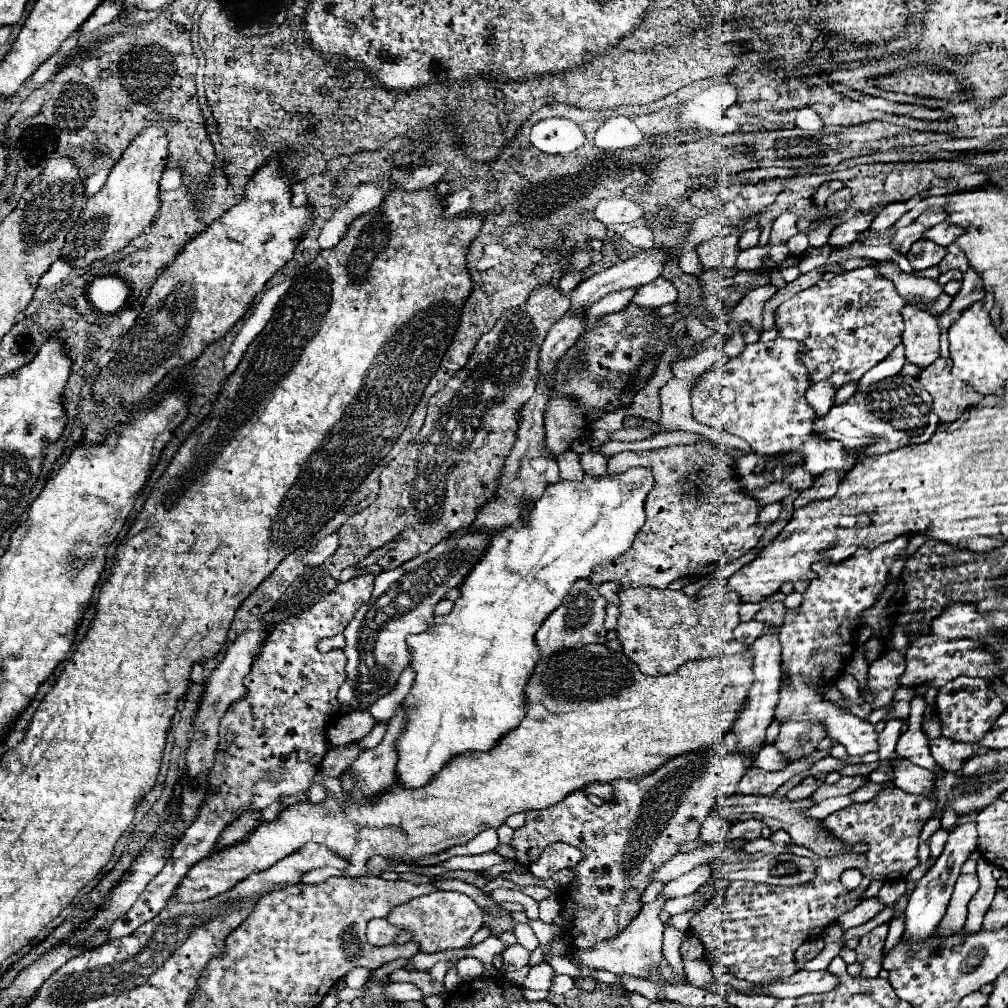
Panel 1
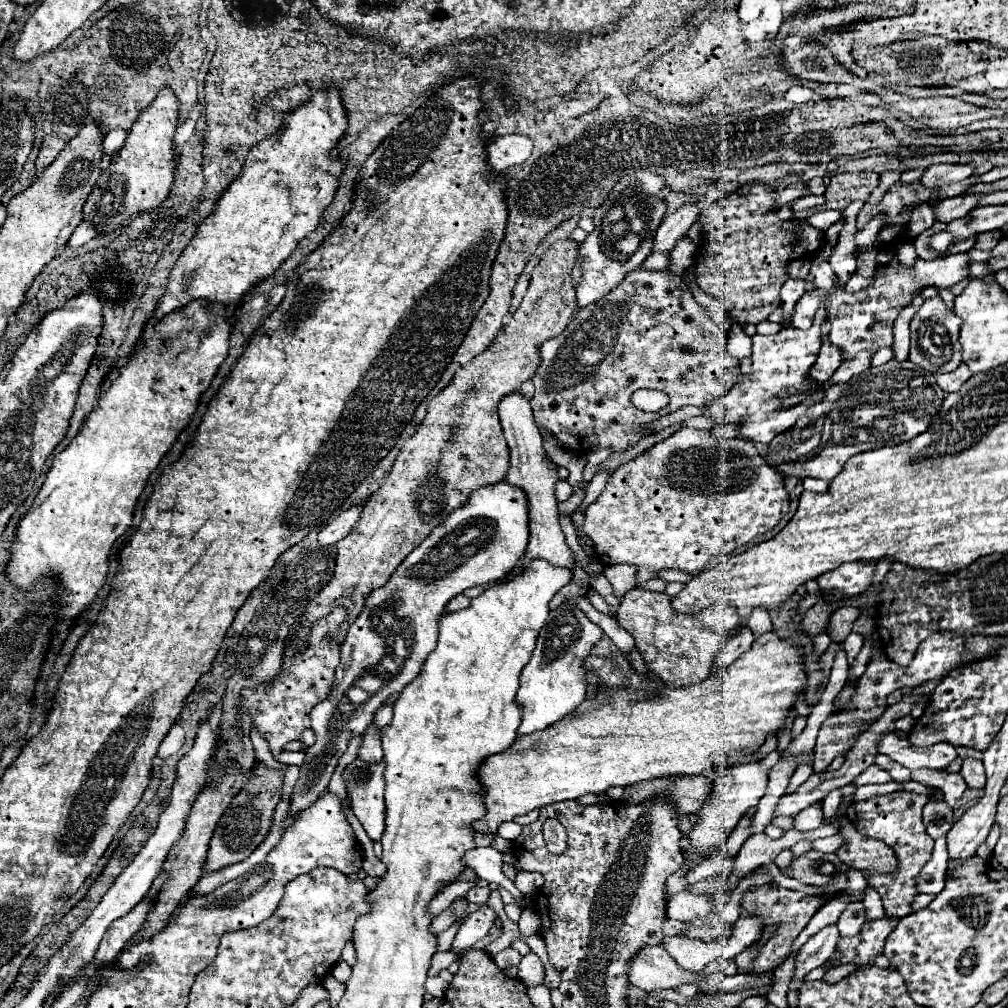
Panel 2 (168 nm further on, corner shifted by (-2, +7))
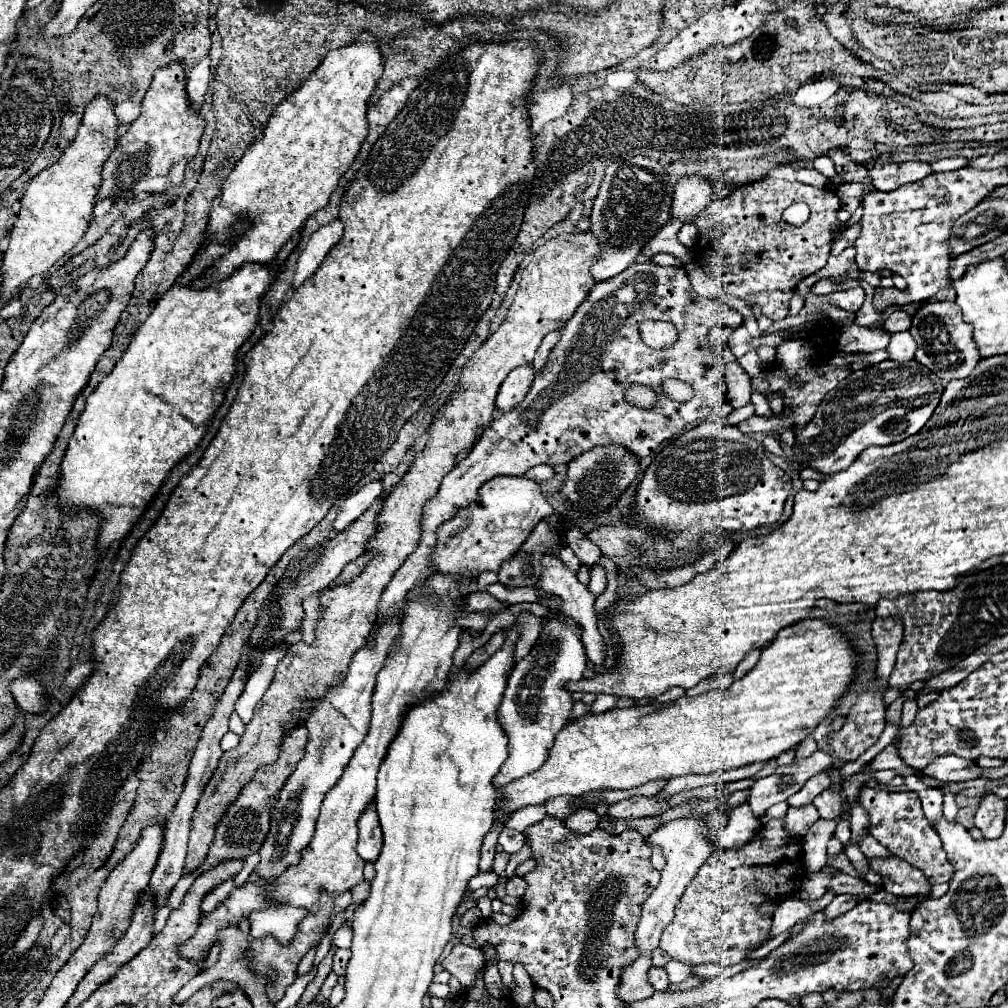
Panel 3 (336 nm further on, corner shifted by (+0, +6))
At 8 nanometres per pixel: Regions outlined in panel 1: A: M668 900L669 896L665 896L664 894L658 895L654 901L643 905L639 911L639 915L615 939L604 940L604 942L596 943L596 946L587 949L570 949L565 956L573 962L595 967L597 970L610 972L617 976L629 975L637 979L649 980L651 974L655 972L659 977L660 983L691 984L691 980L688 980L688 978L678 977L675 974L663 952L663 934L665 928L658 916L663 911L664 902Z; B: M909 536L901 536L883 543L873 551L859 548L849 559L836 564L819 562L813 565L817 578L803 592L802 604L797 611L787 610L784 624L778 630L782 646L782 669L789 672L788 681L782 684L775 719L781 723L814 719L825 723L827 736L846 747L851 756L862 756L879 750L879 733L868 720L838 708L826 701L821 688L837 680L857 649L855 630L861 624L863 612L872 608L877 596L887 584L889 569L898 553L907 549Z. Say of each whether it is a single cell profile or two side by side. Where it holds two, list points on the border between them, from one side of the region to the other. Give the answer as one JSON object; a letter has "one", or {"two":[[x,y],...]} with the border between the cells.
{"A":"one","B":"one"}

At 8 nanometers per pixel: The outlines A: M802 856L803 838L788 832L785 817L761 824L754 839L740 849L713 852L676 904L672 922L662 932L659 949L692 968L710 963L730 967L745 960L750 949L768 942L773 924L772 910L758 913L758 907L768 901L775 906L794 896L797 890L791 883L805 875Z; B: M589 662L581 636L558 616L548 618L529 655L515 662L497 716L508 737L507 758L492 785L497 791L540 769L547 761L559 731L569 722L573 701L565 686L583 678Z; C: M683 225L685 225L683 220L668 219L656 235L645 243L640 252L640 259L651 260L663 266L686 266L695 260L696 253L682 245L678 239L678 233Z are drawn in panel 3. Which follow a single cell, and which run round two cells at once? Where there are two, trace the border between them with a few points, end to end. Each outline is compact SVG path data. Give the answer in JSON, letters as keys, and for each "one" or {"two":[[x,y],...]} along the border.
{"A":"one","B":"one","C":{"two":[[651,260],[658,252],[668,252],[676,256],[683,265]]}}

